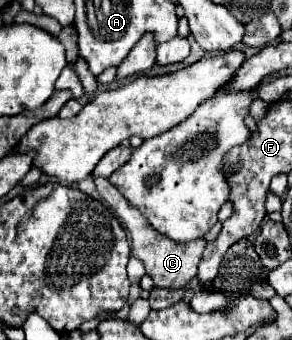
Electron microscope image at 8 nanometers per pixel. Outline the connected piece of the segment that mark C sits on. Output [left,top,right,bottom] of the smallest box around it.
[95,177,207,289]

